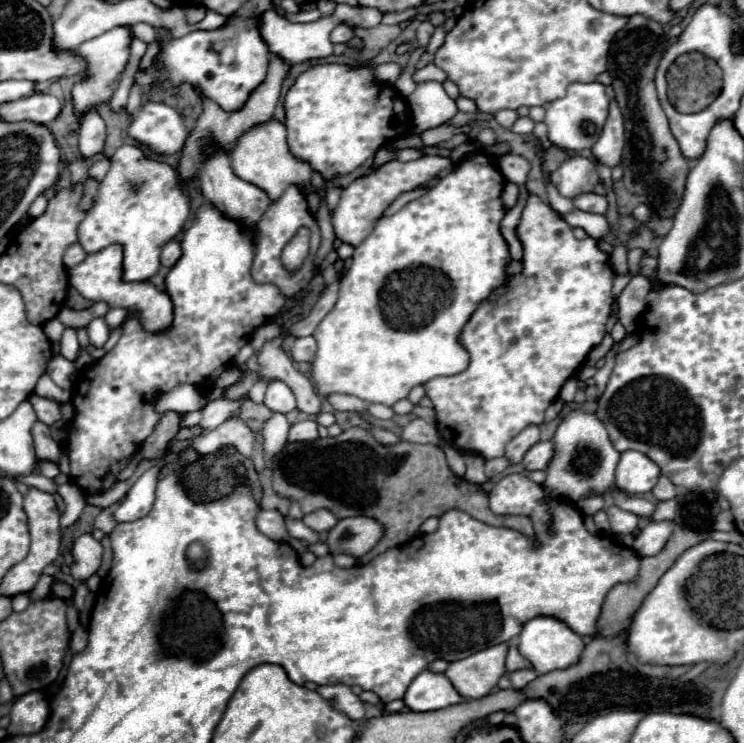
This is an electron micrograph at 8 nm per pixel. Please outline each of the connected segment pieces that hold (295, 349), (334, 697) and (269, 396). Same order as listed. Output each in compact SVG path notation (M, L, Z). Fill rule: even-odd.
M306 336L306 338L296 338L292 342L290 348L290 356L294 358L294 362L310 362L316 354L316 340L314 336Z
M334 684L334 686L318 686L318 694L332 704L338 712L346 714L352 720L364 718L364 702L350 690L350 686Z
M274 380L274 382L268 382L268 390L266 390L266 396L264 396L264 404L266 404L272 412L288 414L290 410L296 408L296 398L294 398L294 394L290 392L288 384Z

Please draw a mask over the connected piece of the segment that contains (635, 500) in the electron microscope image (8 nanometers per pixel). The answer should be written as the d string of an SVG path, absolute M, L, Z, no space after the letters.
M616 490L616 492L612 494L612 498L614 498L614 504L616 504L618 508L628 510L628 512L632 512L632 514L636 514L636 516L646 516L646 518L650 518L652 512L654 512L654 504L652 504L652 502L648 502L648 500L644 500L644 498L638 498L638 496L624 494L622 490Z

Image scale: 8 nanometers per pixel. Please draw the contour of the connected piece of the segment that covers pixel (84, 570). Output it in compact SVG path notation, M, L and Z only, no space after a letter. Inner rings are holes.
M82 534L76 538L74 548L72 548L74 562L70 566L72 576L76 580L88 580L102 562L102 544L92 538L92 534Z

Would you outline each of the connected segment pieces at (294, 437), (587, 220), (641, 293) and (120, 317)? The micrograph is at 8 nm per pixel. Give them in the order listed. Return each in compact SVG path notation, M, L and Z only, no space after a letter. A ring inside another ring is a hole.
M312 418L290 426L290 434L288 434L290 442L308 442L308 440L316 440L316 438L318 438L318 422Z
M572 210L568 214L564 214L564 220L570 226L580 226L588 232L588 236L600 240L606 232L608 232L608 222L602 214L590 214L590 212L582 212L582 210Z
M634 276L628 286L624 288L624 292L618 298L618 316L620 322L624 324L624 328L628 332L636 330L636 322L644 312L644 298L650 292L650 288L654 286L654 280L650 280L648 276Z
M112 308L112 310L108 310L108 314L104 316L104 320L108 322L108 328L110 328L110 330L120 328L120 326L124 324L124 320L126 320L126 310L122 310L122 308Z

